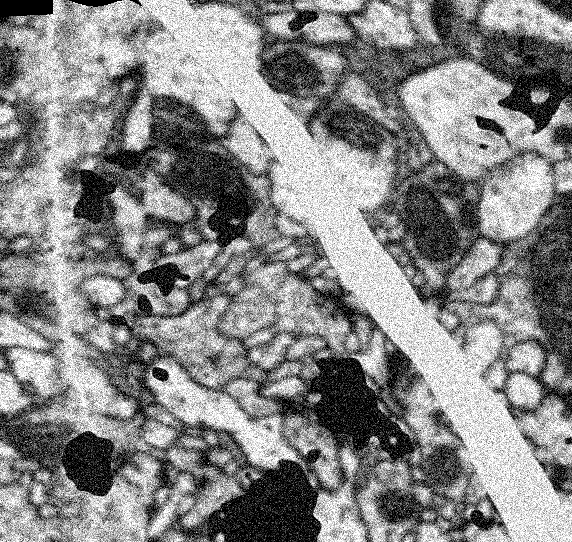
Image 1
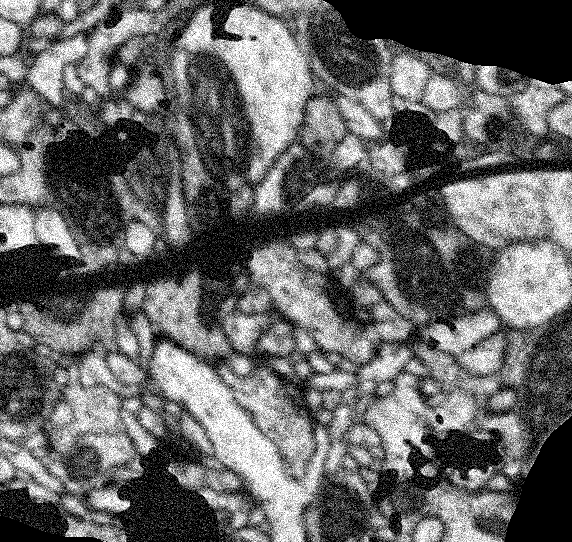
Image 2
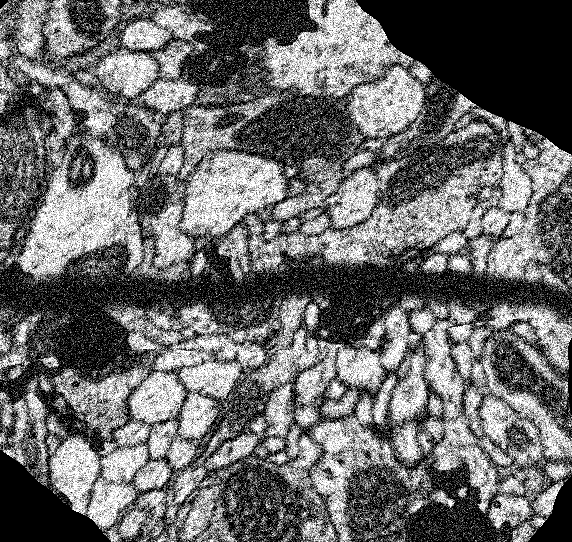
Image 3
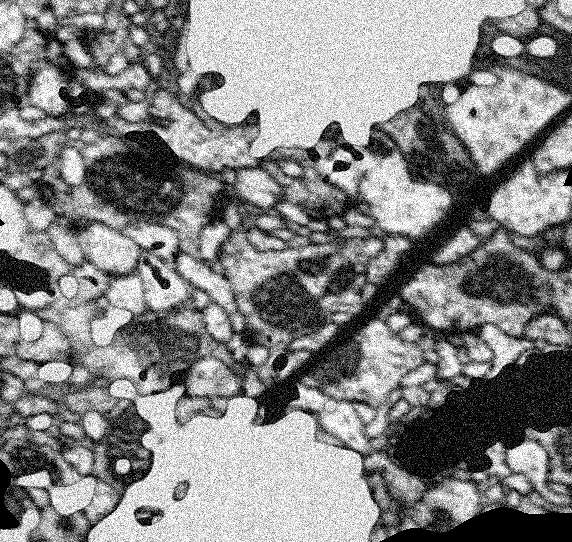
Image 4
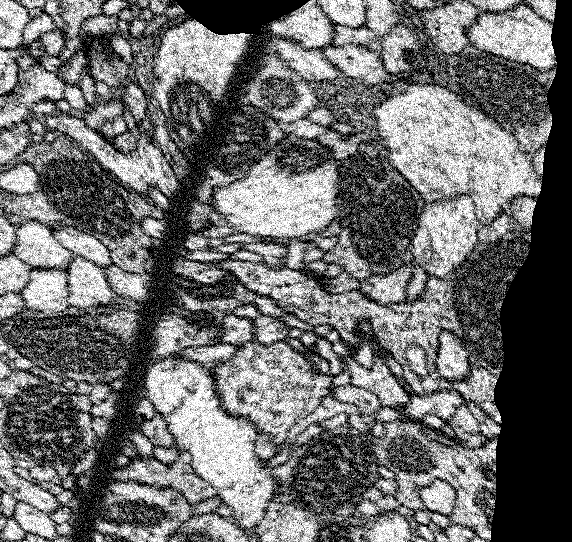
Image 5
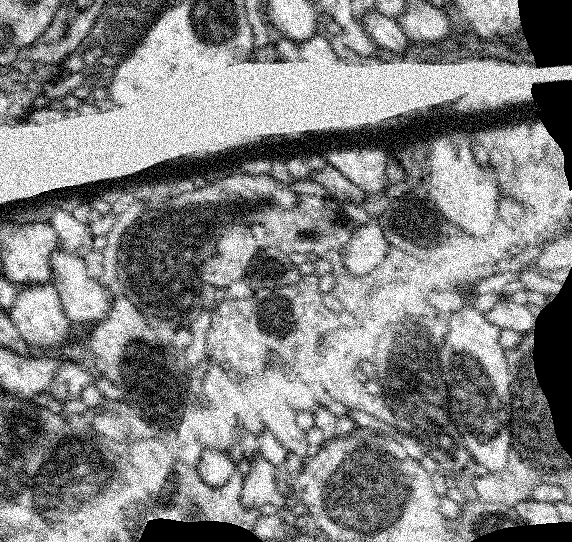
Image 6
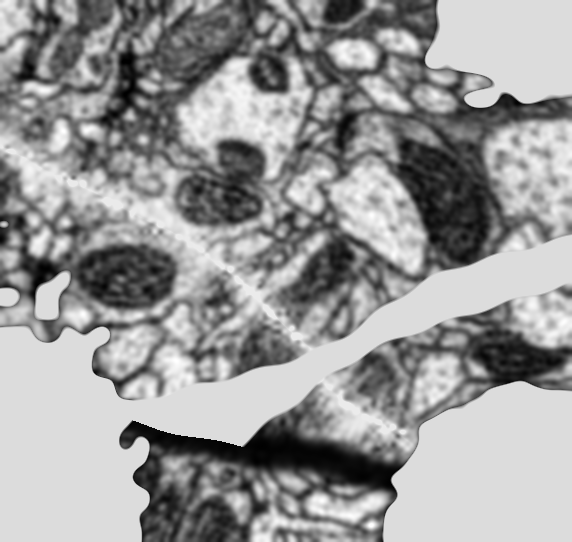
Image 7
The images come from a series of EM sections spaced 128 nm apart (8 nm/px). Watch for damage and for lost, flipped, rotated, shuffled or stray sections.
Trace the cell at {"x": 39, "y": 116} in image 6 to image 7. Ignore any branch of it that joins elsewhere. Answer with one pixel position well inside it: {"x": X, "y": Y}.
{"x": 123, "y": 159}

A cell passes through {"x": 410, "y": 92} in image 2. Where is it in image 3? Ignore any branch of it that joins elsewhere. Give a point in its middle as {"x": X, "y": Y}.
{"x": 145, "y": 35}

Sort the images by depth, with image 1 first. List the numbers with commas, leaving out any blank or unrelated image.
1, 2, 5, 4, 3, 7, 6

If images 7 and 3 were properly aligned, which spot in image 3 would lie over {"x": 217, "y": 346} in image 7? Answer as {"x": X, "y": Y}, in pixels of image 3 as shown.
{"x": 194, "y": 340}

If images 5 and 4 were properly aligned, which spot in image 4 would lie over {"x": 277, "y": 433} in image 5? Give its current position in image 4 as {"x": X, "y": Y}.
{"x": 374, "y": 399}

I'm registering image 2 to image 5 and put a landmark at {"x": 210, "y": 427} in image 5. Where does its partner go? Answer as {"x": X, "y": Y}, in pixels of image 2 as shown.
{"x": 244, "y": 444}

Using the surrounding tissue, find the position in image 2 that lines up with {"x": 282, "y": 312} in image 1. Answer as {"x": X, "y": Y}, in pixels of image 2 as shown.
{"x": 274, "y": 276}

